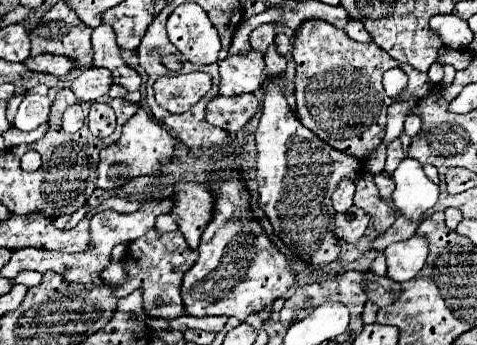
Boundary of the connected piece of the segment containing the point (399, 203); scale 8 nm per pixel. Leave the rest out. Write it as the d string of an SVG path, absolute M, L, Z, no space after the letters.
M403 159L393 173L395 191L391 195L397 211L411 219L421 221L421 215L429 211L439 197L439 185L427 179L423 165L415 159Z

